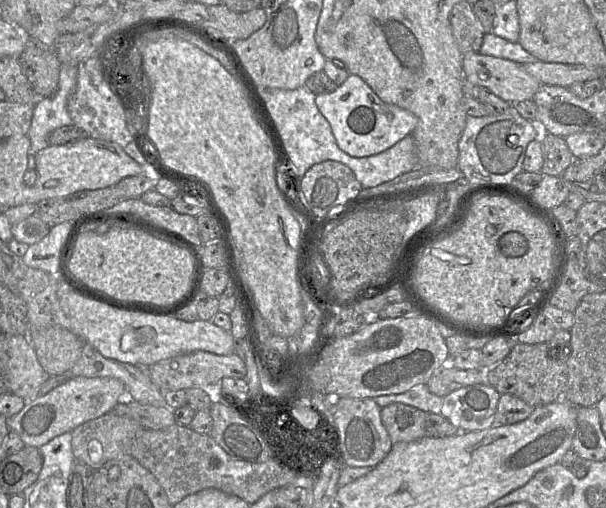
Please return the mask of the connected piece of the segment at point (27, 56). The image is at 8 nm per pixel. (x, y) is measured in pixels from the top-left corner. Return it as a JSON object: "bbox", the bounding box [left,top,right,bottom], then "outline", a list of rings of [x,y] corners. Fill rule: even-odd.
{"bbox":[17,37,61,98],"outline":[[[26,37],[26,46],[17,59],[37,98],[54,96],[61,64],[53,47]]]}

